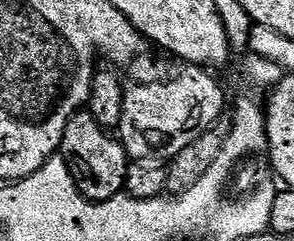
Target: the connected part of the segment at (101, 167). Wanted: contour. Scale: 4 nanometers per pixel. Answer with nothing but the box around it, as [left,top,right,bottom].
[60,113,128,203]

